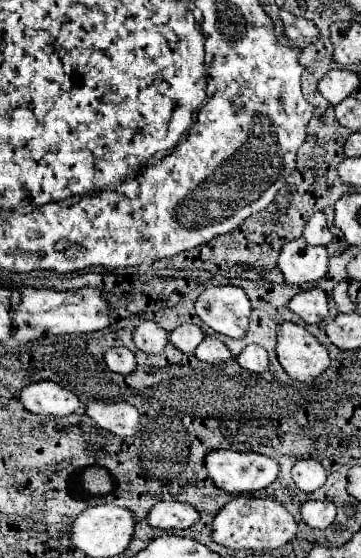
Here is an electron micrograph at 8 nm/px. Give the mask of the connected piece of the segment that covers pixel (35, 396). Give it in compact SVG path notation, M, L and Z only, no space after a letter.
M40 380L28 384L20 392L20 400L26 410L48 416L66 416L80 410L80 400L70 390L52 380Z

